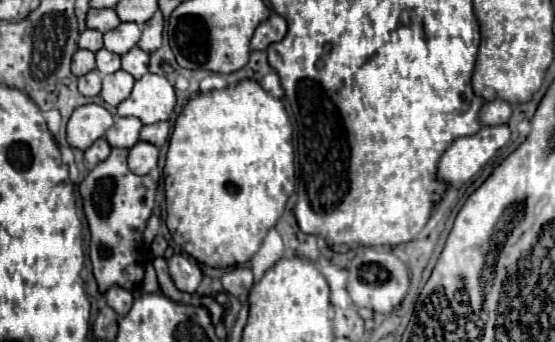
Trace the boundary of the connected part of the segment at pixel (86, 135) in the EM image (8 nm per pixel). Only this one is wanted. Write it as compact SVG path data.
M99 104L79 106L67 122L67 142L71 148L87 150L113 126L113 116Z

